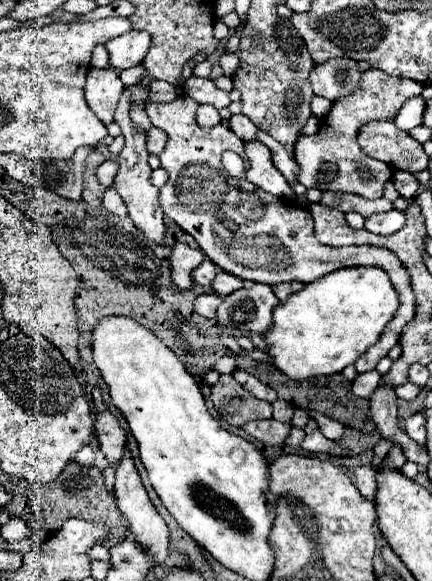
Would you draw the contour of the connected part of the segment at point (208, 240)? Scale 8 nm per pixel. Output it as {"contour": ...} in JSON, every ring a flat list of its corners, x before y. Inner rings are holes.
{"contour":[[179,96,169,104,153,104,153,102,147,104,151,124,165,130,167,134,167,146,159,154,161,168,169,172,169,180,161,188,161,208,165,216,169,216,187,234,191,234,213,264,249,282,261,282,273,286,279,282,299,280,307,284,339,268,353,268,353,266,383,268,389,280,397,288,399,310,393,316,393,320,385,326,385,332,381,332,381,340,377,340,377,344,373,344,373,348,369,348,369,352,365,352,365,356,361,356,361,360,355,362,357,372,373,370,377,362,383,356,387,356,387,352,397,344,401,328,415,316,415,296,409,286,409,274,405,266,399,262,399,258,393,252,385,248,375,248,375,246,333,248,319,244,315,240,313,218,307,208,299,208,289,200,283,202,283,198,277,198,261,188,255,188,245,178,229,176,221,164,221,154,227,150,237,152,245,160,247,168,249,162,243,152,243,140,239,140,223,124,217,124,213,128,201,128,195,122,197,106,199,104,189,96],[265,236,269,236,269,240,277,240,281,248,289,250,289,260,293,260,289,268,281,268,281,272,269,272,269,268,249,268,249,264,241,264,241,260,233,256,233,248,245,248,245,244,261,244]]}

